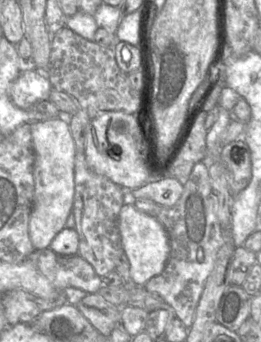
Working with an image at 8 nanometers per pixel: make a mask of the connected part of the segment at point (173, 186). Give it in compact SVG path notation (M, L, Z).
M158 176L147 184L133 189L136 199L152 200L153 202L171 207L180 199L184 185L172 176Z

